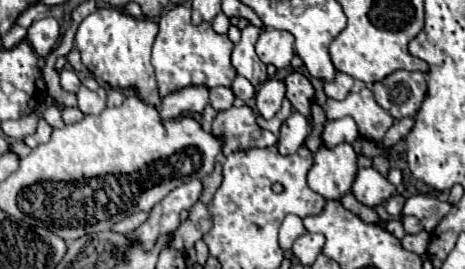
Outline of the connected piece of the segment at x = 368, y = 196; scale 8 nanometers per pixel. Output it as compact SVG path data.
M373 167L359 169L357 179L353 183L353 195L359 203L367 207L375 207L385 203L395 193L396 187L389 183L387 177L383 177L379 171L375 171Z

